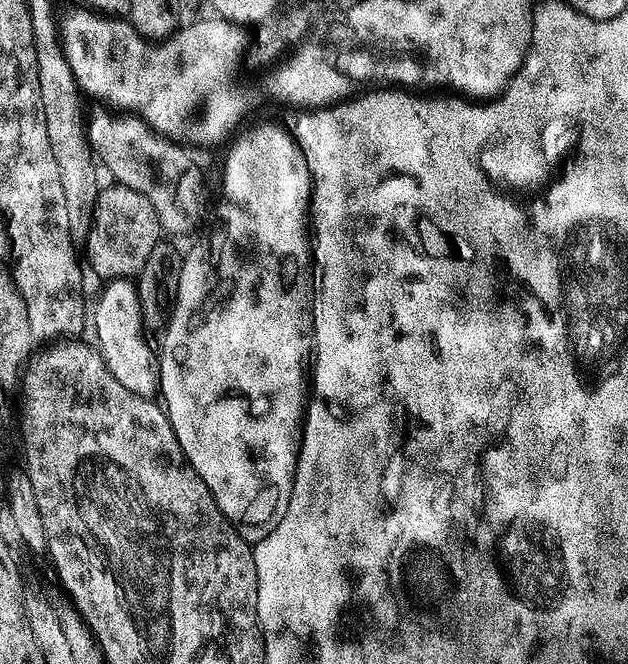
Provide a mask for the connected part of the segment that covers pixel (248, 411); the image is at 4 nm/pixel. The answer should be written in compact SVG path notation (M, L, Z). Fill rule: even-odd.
M260 124L249 132L243 132L231 141L232 149L224 160L224 201L216 208L216 221L213 222L212 229L188 253L183 253L180 261L176 305L172 307L172 316L163 329L164 341L160 348L158 344L158 392L161 397L164 395L162 407L168 414L168 421L178 438L178 446L188 467L200 475L202 482L206 482L216 509L235 526L236 533L255 546L274 530L274 526L278 526L278 522L282 522L286 514L294 486L300 437L304 435L304 414L310 399L310 357L314 352L311 337L314 272L313 269L312 272L308 269L308 262L310 266L310 201L314 179L305 153L291 131L288 133L276 124Z

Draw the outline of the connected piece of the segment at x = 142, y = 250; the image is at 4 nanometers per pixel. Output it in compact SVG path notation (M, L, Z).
M115 182L109 185L100 189L86 241L92 272L104 282L139 276L142 266L146 266L146 258L150 258L150 250L162 240L158 214L154 214L150 201L138 194L138 190L130 190L130 186Z

